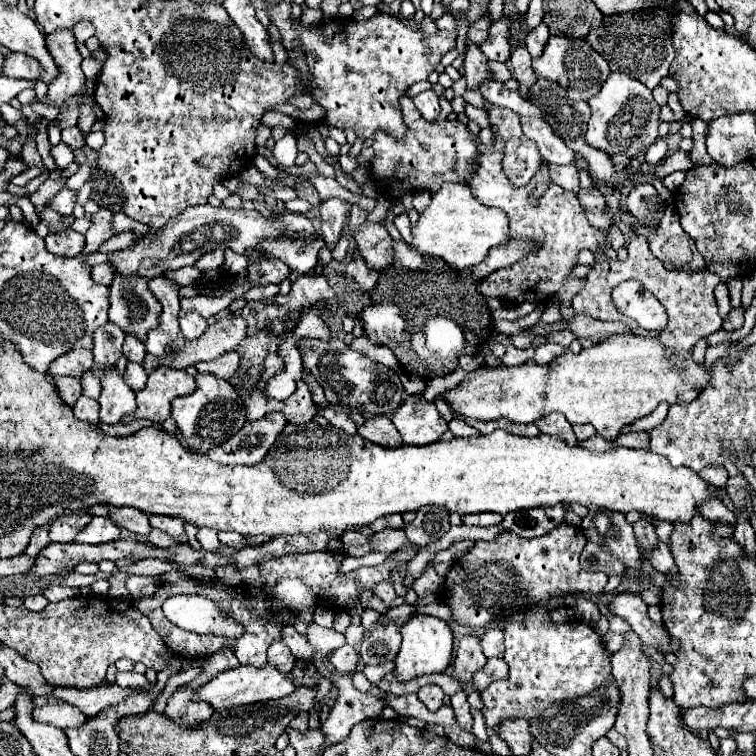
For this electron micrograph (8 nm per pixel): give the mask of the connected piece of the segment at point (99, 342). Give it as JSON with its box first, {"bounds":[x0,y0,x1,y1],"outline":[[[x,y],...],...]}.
{"bounds":[94,322,124,368],"outline":[[[114,322],[100,326],[100,330],[94,334],[94,364],[100,368],[114,368],[122,356],[122,342],[124,332],[116,328]]]}

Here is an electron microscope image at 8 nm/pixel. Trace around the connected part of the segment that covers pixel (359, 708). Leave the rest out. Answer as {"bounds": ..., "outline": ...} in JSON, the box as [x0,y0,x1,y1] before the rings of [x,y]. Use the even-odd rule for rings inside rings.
{"bounds":[320,672,384,748],"outline":[[[332,672],[330,678],[332,678],[332,684],[338,688],[338,698],[328,718],[320,726],[326,738],[324,748],[344,742],[354,724],[362,722],[364,718],[378,718],[384,708],[384,702],[378,696],[358,692],[352,686],[352,680],[348,678],[348,674]]]}

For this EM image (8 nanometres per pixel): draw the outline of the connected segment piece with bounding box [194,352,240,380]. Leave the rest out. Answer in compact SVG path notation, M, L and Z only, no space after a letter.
M226 352L220 358L214 358L214 360L208 360L208 362L196 362L194 364L194 368L198 372L208 372L208 374L214 374L214 376L224 378L224 380L230 380L236 374L238 366L240 366L240 356L236 352Z

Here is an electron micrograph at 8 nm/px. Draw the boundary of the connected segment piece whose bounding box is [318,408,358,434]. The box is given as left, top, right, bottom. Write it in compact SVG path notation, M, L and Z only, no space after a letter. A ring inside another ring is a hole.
M320 408L318 410L324 418L328 418L334 426L338 426L340 430L344 430L346 434L358 434L358 426L354 424L354 420L346 414L346 412L340 412L336 408Z

